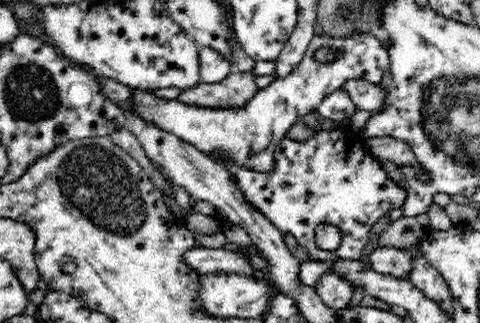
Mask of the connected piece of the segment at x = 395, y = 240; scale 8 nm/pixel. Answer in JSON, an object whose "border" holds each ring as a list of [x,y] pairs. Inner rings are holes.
{"border":[[[426,213],[401,218],[389,222],[386,229],[379,238],[379,247],[406,248],[411,247],[414,241],[418,240],[428,228],[428,217]]]}

